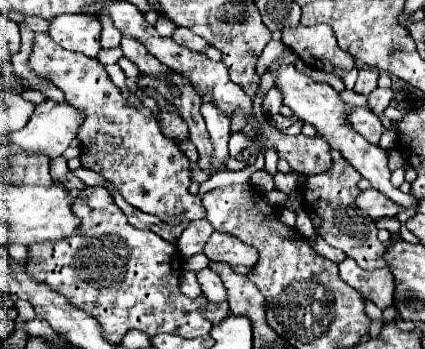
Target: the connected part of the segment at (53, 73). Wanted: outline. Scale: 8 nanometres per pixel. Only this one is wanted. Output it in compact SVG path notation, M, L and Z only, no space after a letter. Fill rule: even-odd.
M37 32L29 56L29 68L61 88L65 100L85 114L81 130L77 132L83 146L83 168L103 174L105 180L119 188L131 206L155 214L161 220L167 216L179 216L179 220L197 220L205 216L201 200L187 192L191 184L187 156L179 150L177 142L163 136L159 122L149 108L137 110L127 104L125 94L113 86L99 60L65 50L57 46L49 34Z

